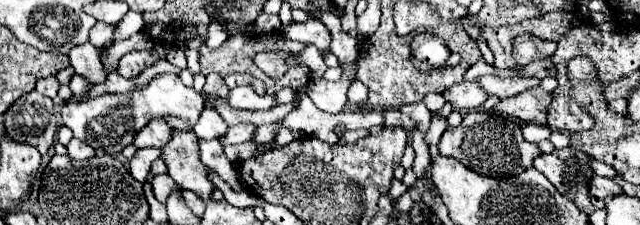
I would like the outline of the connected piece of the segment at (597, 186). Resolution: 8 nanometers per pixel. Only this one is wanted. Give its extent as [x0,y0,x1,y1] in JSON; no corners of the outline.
[590,176,624,208]

